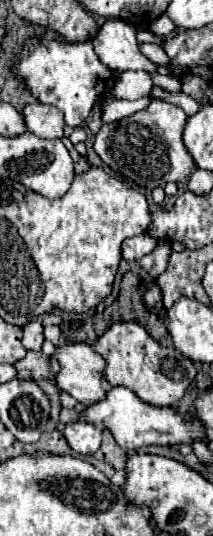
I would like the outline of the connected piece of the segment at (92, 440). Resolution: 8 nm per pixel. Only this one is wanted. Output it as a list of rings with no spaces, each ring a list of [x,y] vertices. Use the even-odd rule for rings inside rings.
[[[86,421],[68,423],[64,427],[64,437],[68,445],[82,455],[94,455],[102,443],[102,431]]]

